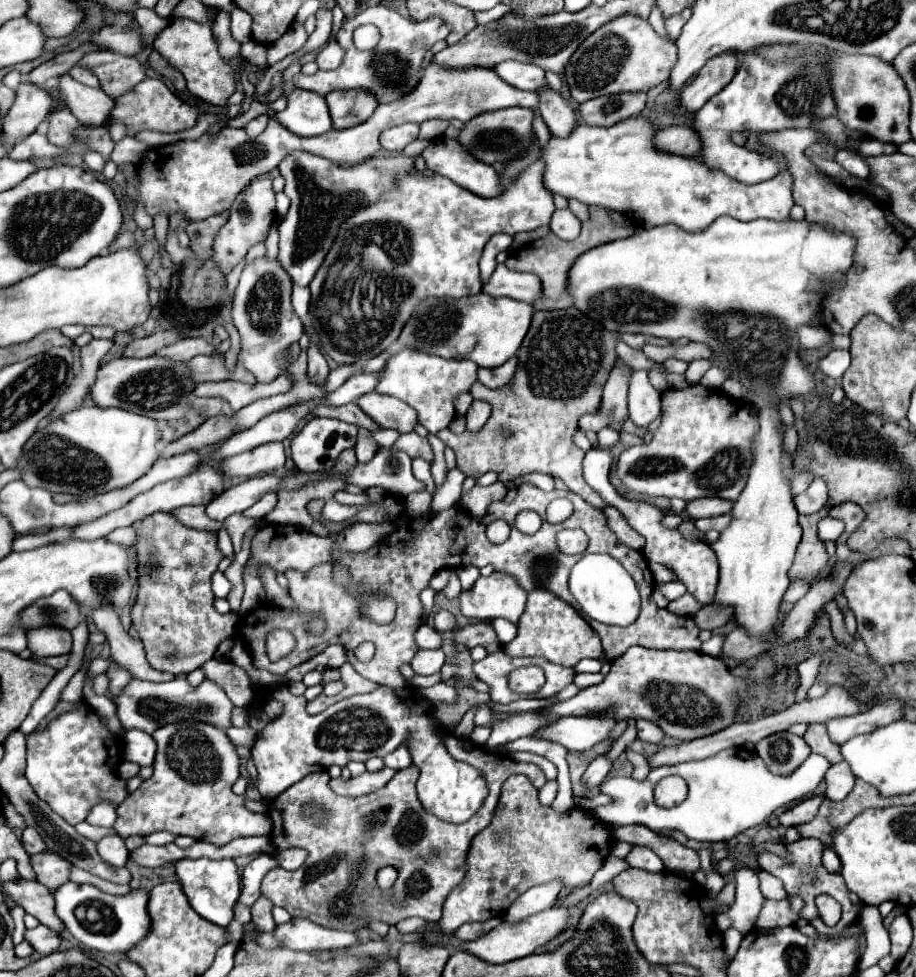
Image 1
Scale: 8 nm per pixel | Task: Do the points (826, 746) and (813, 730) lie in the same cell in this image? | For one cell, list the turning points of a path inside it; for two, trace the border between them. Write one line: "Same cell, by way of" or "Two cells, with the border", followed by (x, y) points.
Same cell, by way of (818, 737)

